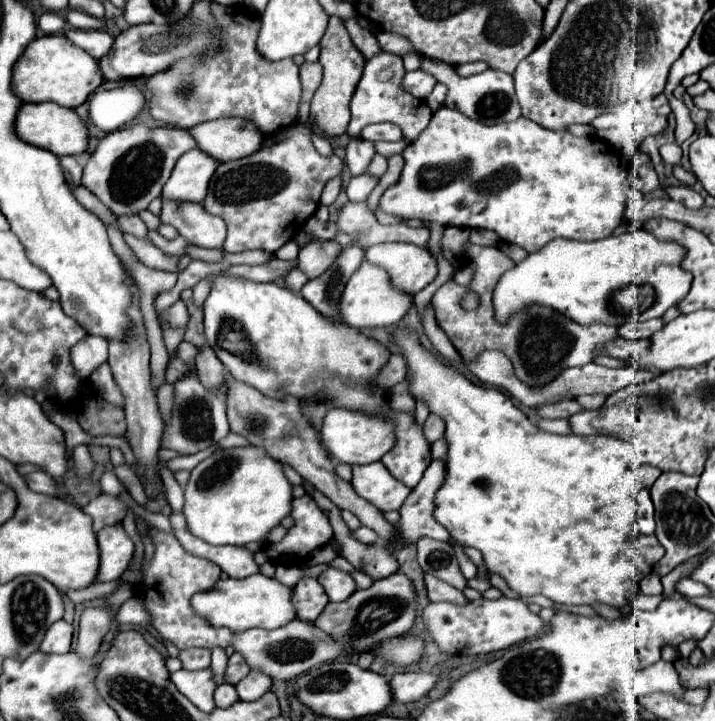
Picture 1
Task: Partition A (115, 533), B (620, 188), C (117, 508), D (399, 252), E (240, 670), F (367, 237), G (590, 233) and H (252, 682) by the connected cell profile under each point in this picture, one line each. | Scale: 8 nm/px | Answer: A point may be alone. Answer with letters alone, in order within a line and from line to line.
A
B G
C
D
E
F
H

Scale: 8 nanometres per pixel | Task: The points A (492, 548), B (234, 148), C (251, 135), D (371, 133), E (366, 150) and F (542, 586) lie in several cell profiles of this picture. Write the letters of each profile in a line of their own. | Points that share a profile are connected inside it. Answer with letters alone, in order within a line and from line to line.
A F
B C
D
E

